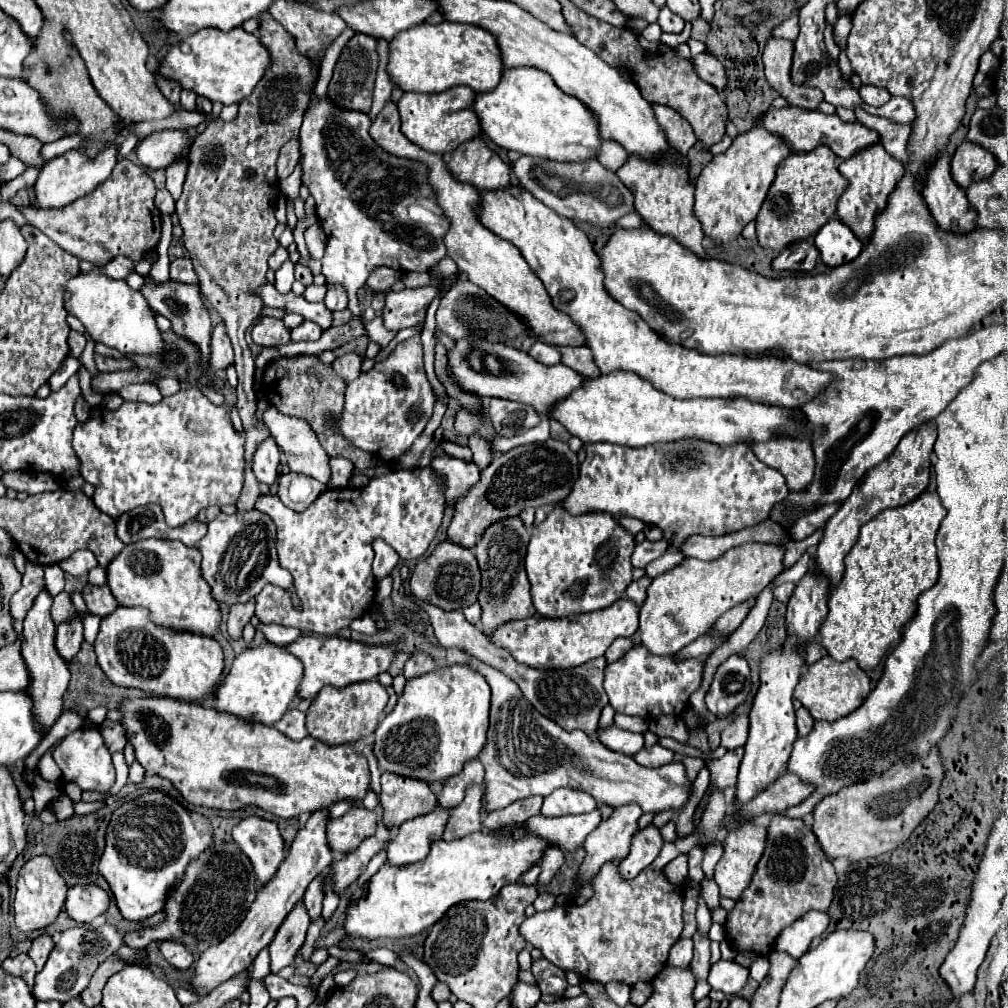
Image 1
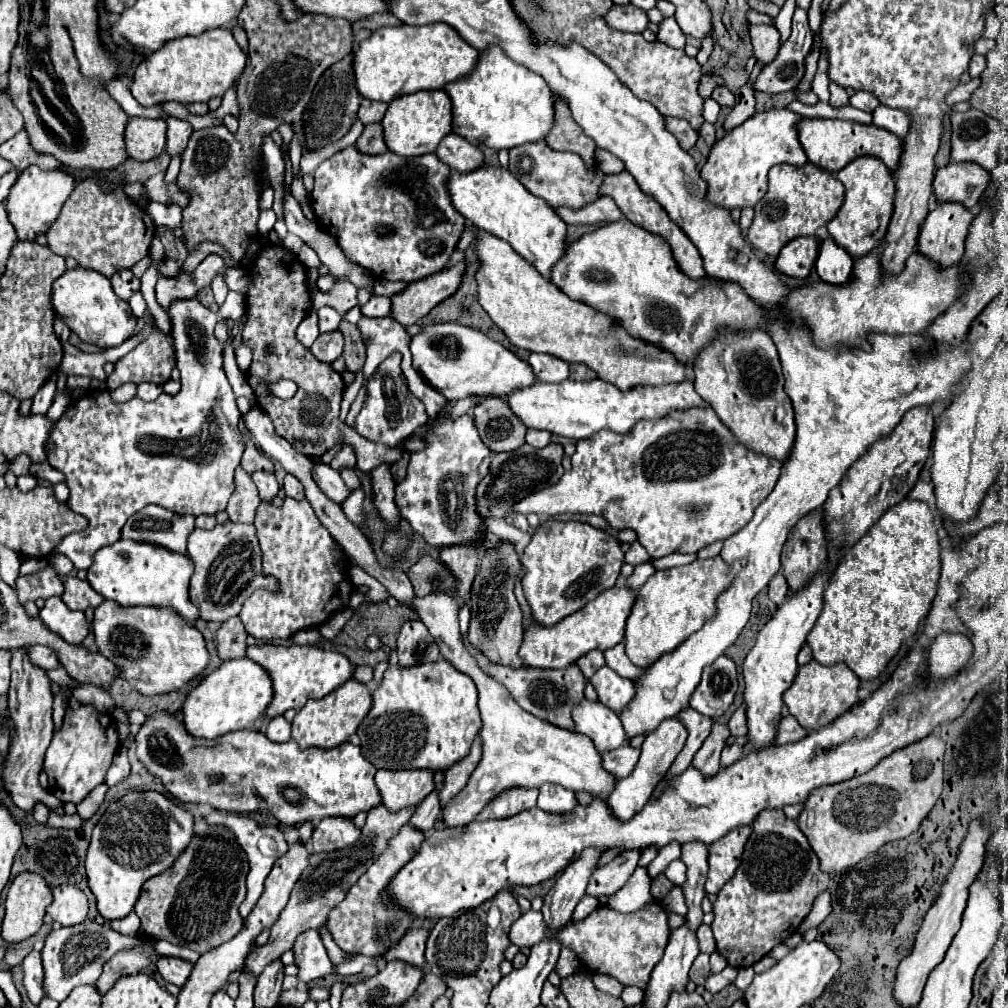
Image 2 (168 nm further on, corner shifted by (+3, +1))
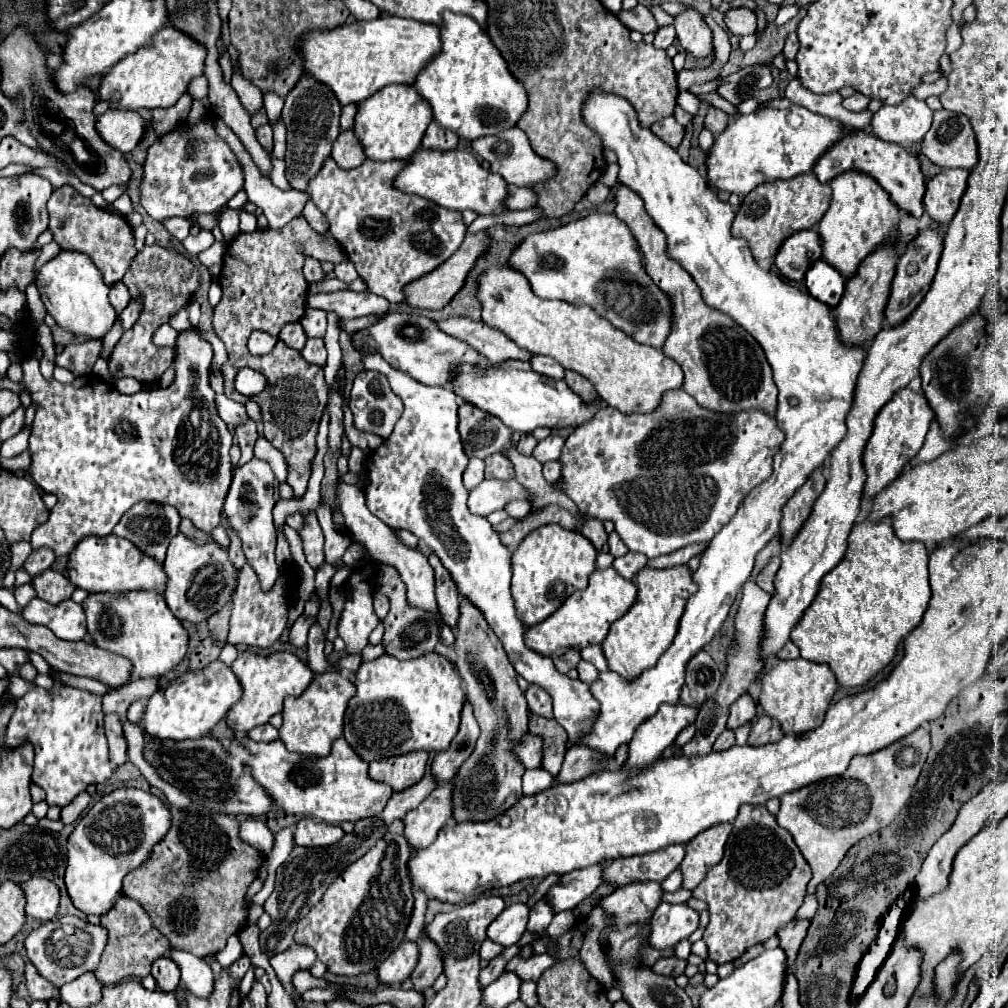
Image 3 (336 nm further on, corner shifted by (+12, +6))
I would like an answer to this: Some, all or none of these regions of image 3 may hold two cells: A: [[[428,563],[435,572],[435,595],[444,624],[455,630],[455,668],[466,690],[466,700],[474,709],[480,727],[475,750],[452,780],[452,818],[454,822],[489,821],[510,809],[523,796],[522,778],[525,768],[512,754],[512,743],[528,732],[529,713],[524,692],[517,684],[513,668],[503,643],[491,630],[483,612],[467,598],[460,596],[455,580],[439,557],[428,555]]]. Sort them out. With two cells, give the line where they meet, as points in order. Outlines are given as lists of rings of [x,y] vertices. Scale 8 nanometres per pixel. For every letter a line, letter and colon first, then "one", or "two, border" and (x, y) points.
A: two, border (461, 597), (459, 599), (459, 613), (455, 630)

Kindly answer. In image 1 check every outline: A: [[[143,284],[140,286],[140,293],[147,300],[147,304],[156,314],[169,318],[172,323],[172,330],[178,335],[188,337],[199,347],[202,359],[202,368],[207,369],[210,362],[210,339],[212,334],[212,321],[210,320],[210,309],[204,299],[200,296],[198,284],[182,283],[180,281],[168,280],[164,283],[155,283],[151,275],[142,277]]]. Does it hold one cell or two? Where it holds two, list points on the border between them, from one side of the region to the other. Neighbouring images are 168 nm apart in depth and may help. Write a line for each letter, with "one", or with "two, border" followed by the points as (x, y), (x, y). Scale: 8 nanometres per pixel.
A: one

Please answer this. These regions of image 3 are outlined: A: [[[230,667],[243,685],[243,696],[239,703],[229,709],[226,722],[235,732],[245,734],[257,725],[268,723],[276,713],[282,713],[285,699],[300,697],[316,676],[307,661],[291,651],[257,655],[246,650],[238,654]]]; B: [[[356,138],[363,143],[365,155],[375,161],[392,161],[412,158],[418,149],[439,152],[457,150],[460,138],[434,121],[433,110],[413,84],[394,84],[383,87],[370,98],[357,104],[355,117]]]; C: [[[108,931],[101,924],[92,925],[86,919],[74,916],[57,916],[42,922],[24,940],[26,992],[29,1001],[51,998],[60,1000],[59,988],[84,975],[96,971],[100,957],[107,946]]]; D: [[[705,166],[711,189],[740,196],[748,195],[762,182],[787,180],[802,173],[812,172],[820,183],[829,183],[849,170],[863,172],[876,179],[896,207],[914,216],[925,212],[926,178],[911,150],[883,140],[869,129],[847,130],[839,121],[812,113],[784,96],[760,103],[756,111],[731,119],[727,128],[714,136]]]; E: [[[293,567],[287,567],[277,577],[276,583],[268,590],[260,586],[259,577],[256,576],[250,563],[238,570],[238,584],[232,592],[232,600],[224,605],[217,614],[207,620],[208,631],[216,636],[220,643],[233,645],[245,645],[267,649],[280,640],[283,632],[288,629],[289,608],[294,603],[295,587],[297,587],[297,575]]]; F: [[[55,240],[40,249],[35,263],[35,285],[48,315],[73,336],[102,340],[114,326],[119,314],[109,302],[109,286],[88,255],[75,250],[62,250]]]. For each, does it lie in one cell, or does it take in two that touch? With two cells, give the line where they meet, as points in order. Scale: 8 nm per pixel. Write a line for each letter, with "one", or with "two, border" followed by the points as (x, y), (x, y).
A: one
B: two, border (433, 119), (420, 140), (421, 147)
C: two, border (25, 957), (40, 974), (58, 988)
D: two, border (847, 131), (812, 165), (812, 171)
E: two, border (232, 600), (228, 621), (225, 642)
F: two, border (62, 250), (48, 260), (38, 270), (36, 275)

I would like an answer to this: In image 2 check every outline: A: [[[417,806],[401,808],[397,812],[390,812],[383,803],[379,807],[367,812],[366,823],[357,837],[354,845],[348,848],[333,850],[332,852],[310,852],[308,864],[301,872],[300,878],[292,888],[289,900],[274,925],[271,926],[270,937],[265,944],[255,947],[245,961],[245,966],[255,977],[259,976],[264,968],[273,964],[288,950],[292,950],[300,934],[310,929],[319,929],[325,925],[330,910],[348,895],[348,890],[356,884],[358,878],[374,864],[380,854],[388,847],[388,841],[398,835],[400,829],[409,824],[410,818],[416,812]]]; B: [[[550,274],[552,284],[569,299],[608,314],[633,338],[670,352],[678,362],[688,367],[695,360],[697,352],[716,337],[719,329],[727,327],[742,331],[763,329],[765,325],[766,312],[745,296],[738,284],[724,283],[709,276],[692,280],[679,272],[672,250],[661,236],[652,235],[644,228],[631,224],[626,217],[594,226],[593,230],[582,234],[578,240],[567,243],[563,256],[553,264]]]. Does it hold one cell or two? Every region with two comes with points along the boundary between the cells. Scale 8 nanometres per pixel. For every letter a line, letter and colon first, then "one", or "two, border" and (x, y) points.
A: one
B: one

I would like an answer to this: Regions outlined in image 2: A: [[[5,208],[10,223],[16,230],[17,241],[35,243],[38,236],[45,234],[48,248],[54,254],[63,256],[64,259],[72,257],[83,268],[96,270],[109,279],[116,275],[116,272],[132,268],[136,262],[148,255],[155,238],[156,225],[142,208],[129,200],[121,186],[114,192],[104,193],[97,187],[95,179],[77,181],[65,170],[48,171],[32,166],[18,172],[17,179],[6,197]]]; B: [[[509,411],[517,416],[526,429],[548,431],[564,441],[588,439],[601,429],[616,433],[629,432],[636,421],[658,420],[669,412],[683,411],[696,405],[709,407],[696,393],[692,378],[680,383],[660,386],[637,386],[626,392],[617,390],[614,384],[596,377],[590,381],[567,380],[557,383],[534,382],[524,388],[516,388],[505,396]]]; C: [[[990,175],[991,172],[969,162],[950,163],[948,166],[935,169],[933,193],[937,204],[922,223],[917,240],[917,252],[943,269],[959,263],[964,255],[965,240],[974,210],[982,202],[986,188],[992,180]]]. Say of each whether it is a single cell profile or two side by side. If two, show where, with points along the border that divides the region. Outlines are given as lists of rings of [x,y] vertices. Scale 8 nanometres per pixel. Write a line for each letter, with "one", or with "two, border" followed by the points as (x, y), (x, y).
A: two, border (77, 181), (61, 205), (59, 214), (45, 234)
B: one
C: two, border (937, 203), (953, 201), (961, 203), (973, 211)

